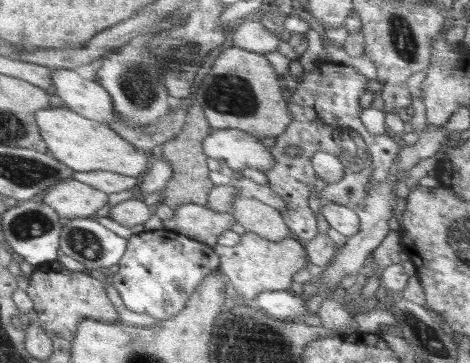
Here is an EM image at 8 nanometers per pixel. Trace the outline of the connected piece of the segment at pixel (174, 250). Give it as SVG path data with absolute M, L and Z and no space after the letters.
M166 228L142 231L127 240L119 270L110 275L109 283L118 291L128 310L146 313L160 322L171 320L185 311L186 304L197 292L202 280L216 268L220 268L216 246Z

